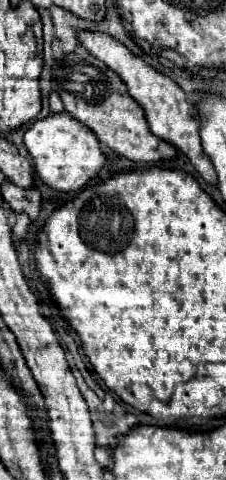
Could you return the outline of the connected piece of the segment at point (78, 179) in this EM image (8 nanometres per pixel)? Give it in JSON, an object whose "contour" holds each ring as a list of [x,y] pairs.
{"contour":[[[67,113],[35,121],[31,129],[27,129],[25,133],[25,145],[33,157],[39,177],[55,191],[81,189],[87,181],[97,177],[97,173],[105,165],[105,155],[101,151],[101,143],[95,137],[95,133]]]}

